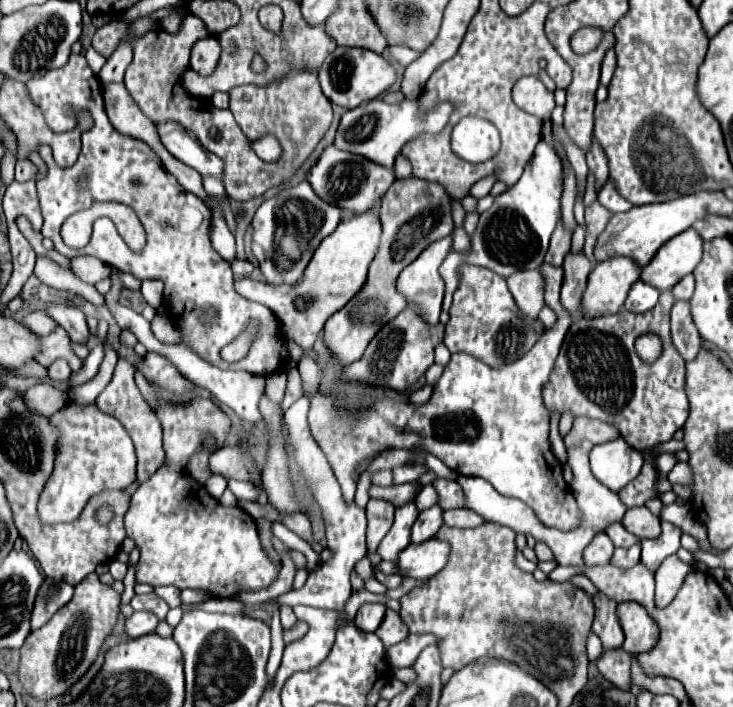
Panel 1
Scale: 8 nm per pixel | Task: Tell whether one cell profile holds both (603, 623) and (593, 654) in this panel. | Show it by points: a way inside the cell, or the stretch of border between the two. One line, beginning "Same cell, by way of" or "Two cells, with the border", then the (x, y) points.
Two cells, with the border (591, 632), (596, 633), (596, 636), (600, 638), (605, 649)

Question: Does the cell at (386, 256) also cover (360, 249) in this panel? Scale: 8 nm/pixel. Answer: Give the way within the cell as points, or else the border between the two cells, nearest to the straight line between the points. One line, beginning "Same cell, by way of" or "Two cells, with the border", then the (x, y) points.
Two cells, with the border (327, 322), (338, 310), (346, 306), (360, 291), (364, 282), (366, 282), (369, 265), (378, 251), (382, 235), (378, 214)

